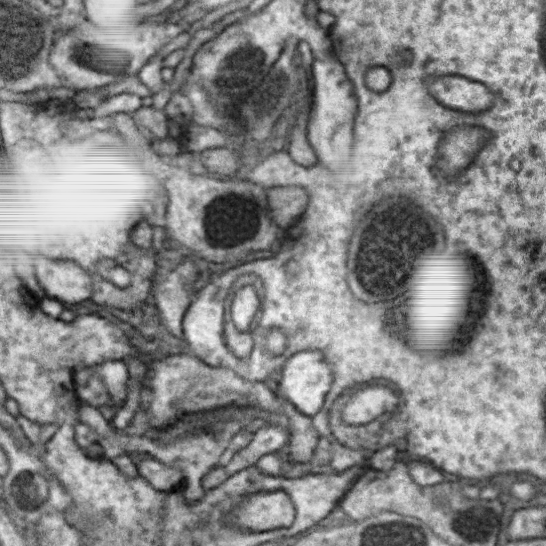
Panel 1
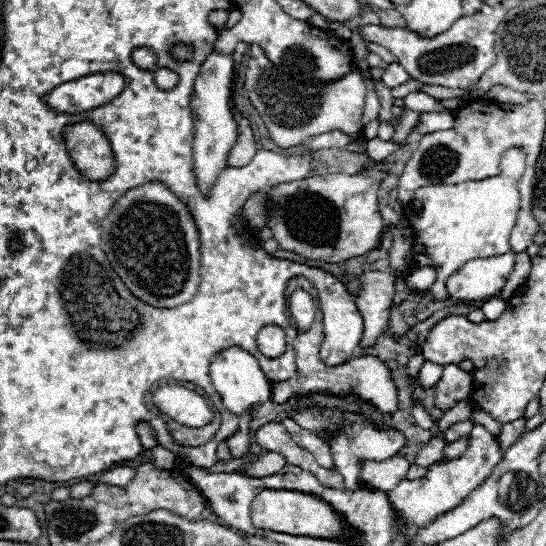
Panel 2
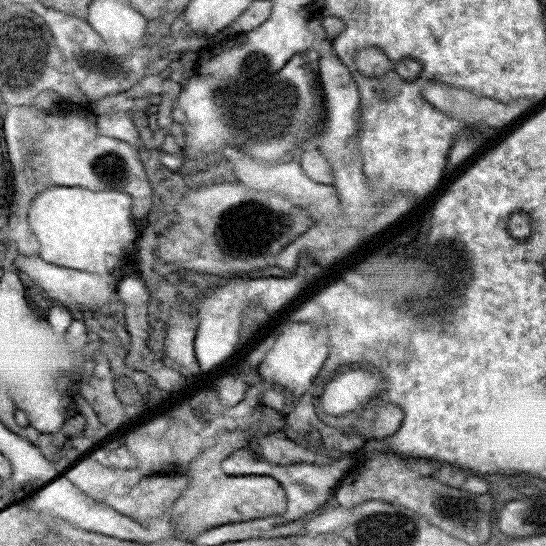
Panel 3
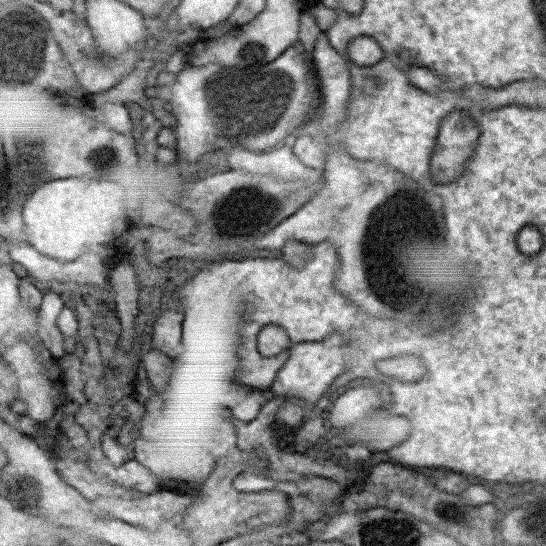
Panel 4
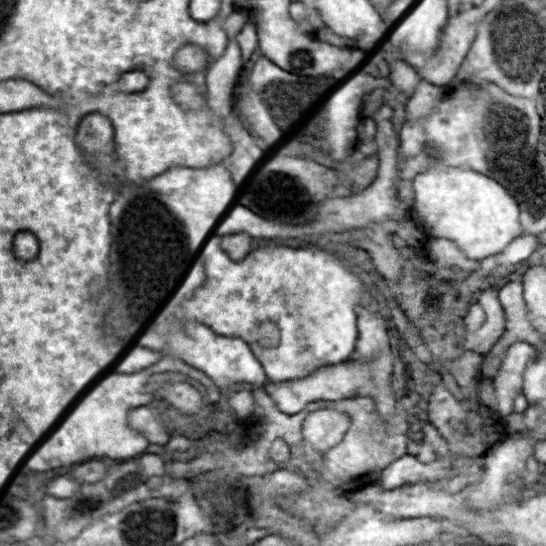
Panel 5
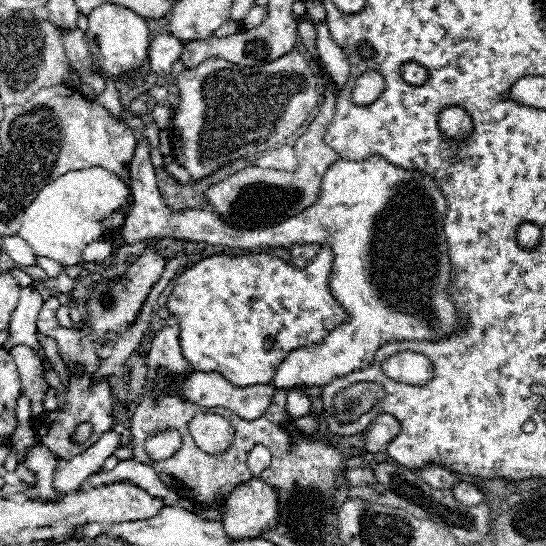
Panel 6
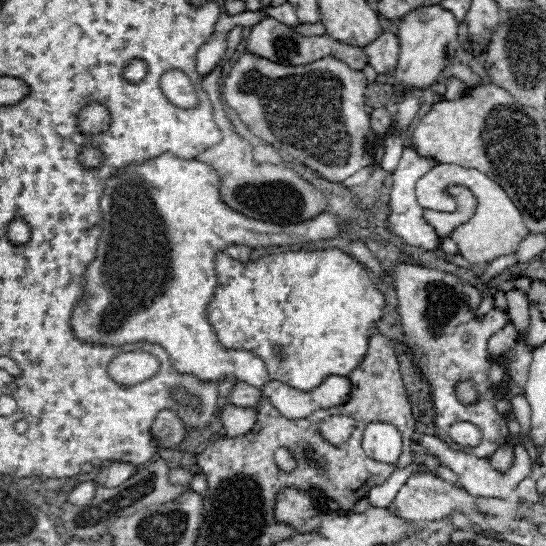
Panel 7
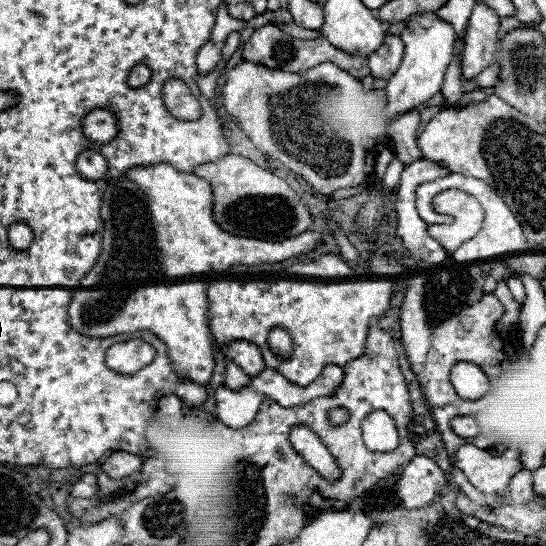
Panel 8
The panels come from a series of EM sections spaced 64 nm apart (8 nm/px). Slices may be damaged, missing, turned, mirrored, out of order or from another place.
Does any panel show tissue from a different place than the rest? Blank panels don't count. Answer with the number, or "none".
none

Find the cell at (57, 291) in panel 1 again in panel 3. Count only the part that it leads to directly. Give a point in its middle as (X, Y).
(61, 283)

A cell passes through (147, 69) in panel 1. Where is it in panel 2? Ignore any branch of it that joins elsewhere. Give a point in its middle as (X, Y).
(395, 76)

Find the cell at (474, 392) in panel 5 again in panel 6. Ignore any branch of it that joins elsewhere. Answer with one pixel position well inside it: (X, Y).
(49, 347)

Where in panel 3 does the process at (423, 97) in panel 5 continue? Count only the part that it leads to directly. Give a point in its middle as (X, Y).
(121, 127)

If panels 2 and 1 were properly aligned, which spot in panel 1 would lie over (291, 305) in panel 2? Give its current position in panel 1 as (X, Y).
(254, 305)

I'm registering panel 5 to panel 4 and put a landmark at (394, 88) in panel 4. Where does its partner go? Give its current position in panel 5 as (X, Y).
(159, 95)

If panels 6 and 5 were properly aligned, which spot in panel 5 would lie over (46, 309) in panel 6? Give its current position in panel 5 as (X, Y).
(495, 306)

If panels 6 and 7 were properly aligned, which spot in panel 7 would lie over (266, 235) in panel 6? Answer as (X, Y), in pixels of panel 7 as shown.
(279, 235)

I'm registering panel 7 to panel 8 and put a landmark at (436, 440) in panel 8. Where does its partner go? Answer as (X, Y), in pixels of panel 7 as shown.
(437, 450)

